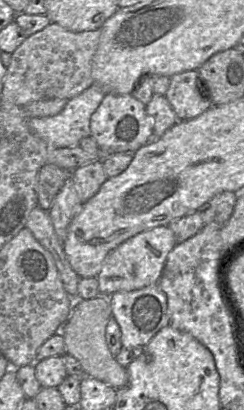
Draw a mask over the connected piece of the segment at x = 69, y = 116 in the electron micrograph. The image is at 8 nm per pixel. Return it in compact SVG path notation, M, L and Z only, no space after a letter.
M92 85L69 99L58 114L28 118L29 128L50 148L76 147L82 138L91 134L90 118L105 95L97 85Z

